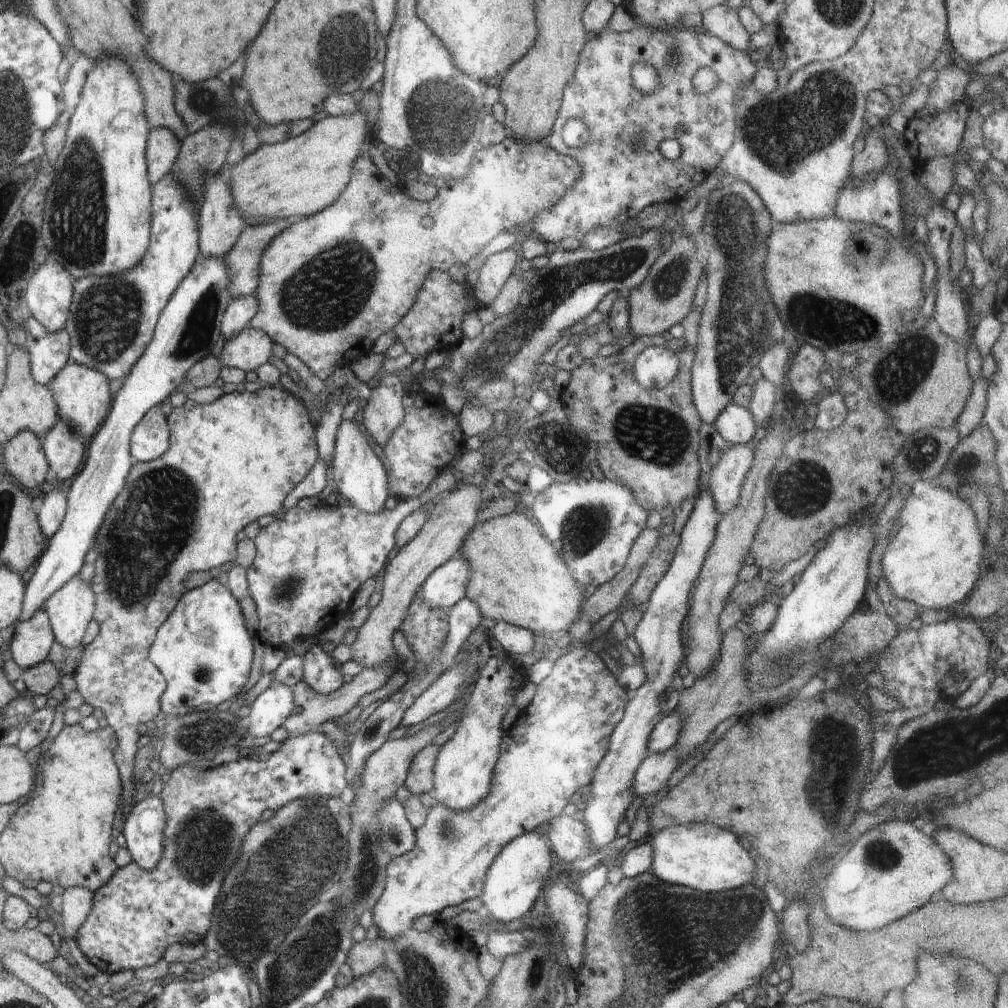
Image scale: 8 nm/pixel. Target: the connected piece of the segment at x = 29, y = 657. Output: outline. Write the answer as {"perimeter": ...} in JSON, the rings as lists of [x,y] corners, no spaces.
{"perimeter":[[[38,610],[30,619],[17,623],[9,642],[11,658],[22,669],[40,664],[47,659],[55,640],[50,616],[46,611]]]}

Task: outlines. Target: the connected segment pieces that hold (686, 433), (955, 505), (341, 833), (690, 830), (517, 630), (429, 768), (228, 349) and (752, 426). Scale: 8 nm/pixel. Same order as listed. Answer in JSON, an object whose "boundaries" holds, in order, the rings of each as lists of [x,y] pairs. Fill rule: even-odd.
{"boundaries":[[[[673,337],[664,346],[674,351],[679,360],[676,376],[666,388],[646,390],[635,381],[632,364],[620,362],[617,357],[596,355],[571,370],[570,382],[558,394],[558,400],[571,425],[577,431],[587,433],[588,438],[597,446],[597,463],[604,476],[630,488],[647,512],[656,510],[664,521],[670,521],[684,500],[697,496],[704,475],[697,457],[701,418],[693,403],[691,391],[691,366],[695,351],[683,337]]],[[[935,479],[917,480],[911,487],[912,488],[908,491],[910,493],[910,498],[908,498],[900,513],[895,530],[890,534],[891,542],[882,557],[882,578],[888,581],[888,584],[892,587],[896,596],[915,602],[919,608],[951,610],[951,607],[954,606],[956,602],[963,602],[966,600],[973,588],[977,585],[983,567],[982,549],[987,542],[985,541],[984,535],[980,532],[980,529],[978,529],[978,522],[976,521],[974,511],[972,511],[970,505],[964,501],[964,499],[961,499],[957,495],[957,492],[953,493],[951,490],[944,488],[942,485],[939,485]]],[[[340,797],[299,798],[280,807],[272,818],[256,821],[244,838],[240,860],[236,860],[228,876],[223,876],[211,912],[210,928],[203,939],[207,948],[238,962],[252,962],[266,952],[272,952],[272,948],[286,938],[292,924],[296,924],[296,920],[318,902],[310,898],[320,894],[323,898],[331,891],[328,888],[335,890],[334,886],[344,877],[342,874],[350,852],[347,840],[351,829],[351,807]]],[[[700,822],[688,826],[670,824],[661,831],[652,832],[647,840],[653,848],[650,871],[668,884],[680,884],[700,892],[722,892],[752,882],[752,856],[740,846],[732,832],[722,830],[718,825]]],[[[496,621],[489,634],[500,642],[506,653],[528,654],[533,650],[537,635],[530,629],[519,627],[504,621]]],[[[428,743],[411,762],[405,785],[412,796],[420,796],[433,788],[433,770],[440,746]]],[[[247,324],[237,336],[228,339],[219,355],[224,367],[238,367],[246,373],[268,363],[273,340],[261,330]]],[[[734,402],[728,404],[718,415],[714,426],[730,445],[753,445],[761,434],[749,409]]]]}

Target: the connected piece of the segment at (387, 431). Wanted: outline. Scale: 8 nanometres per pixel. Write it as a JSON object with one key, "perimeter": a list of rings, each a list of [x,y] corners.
{"perimeter":[[[430,353],[416,358],[409,368],[384,374],[371,392],[370,399],[364,402],[361,424],[381,447],[403,421],[404,380],[406,377],[417,378],[426,371],[424,362]]]}

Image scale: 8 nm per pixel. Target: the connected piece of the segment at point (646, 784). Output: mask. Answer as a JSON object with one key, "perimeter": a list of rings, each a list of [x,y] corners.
{"perimeter":[[[676,746],[668,750],[650,753],[636,769],[633,778],[633,793],[635,796],[665,791],[666,782],[672,772],[680,766],[679,750]]]}

